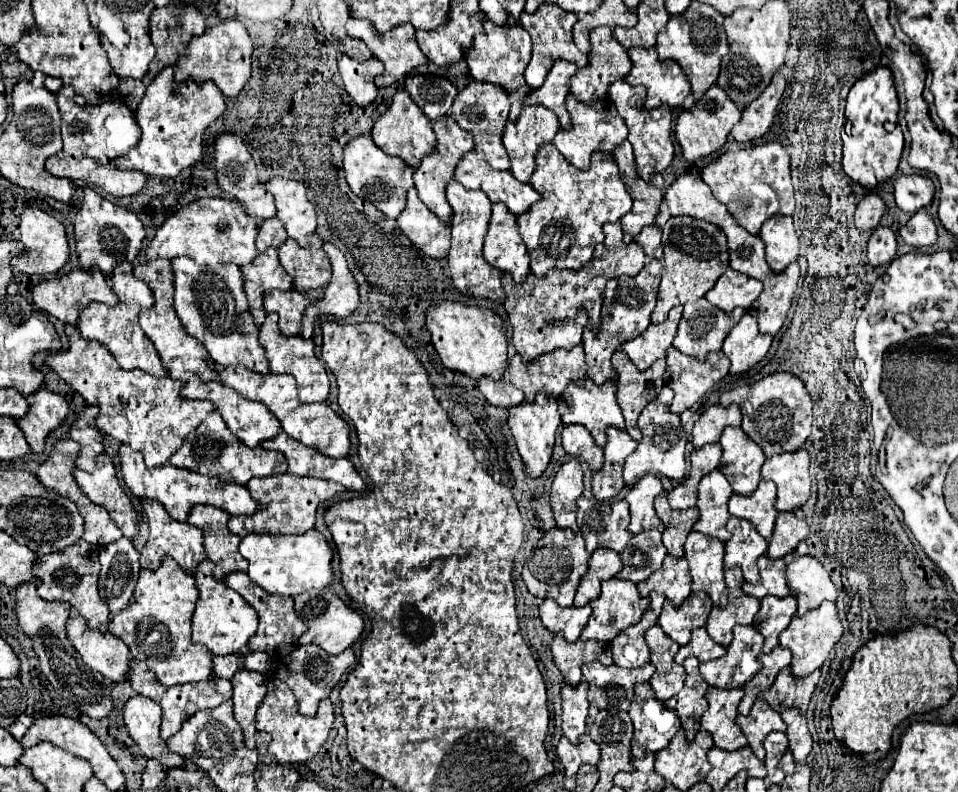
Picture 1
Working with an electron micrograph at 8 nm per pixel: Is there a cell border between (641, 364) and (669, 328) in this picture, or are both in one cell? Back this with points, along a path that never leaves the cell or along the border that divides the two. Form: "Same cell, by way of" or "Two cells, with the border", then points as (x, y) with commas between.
Same cell, by way of (637, 361), (658, 332)

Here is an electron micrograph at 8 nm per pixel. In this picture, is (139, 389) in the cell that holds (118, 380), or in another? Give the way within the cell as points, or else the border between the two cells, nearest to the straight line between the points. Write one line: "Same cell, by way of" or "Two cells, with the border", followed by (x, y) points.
Same cell, by way of (123, 385)

